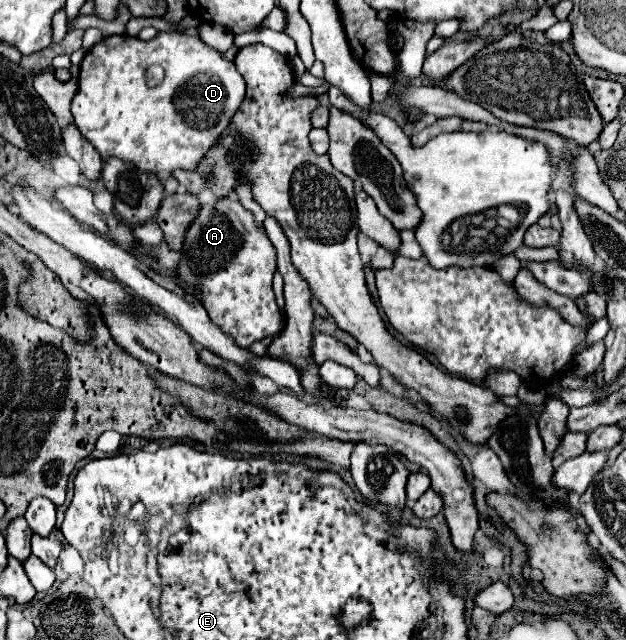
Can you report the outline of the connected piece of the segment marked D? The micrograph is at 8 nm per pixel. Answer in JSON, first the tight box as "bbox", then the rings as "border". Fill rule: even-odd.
{"bbox":[71,32,245,176],"border":[[[161,32],[149,42],[131,36],[107,36],[85,54],[79,68],[79,90],[71,102],[71,114],[79,132],[101,154],[103,162],[115,156],[157,176],[171,174],[179,168],[193,172],[207,150],[219,144],[221,134],[229,128],[233,112],[237,112],[245,98],[245,82],[233,62],[227,62],[221,52],[199,38],[177,32]],[[149,66],[163,68],[163,80],[155,86],[149,86],[145,80]]]}

